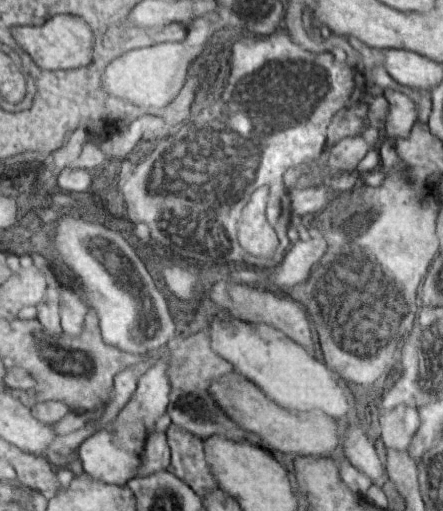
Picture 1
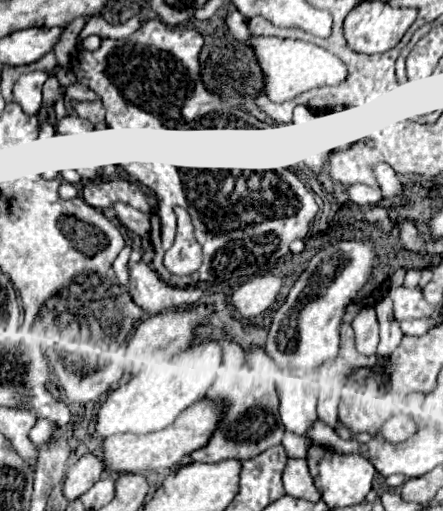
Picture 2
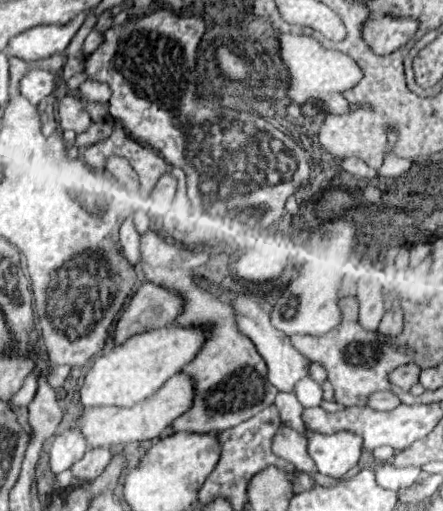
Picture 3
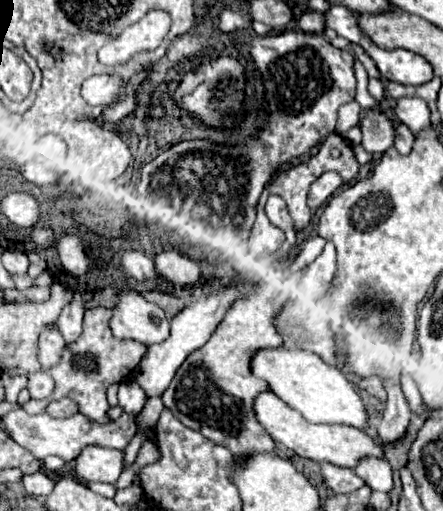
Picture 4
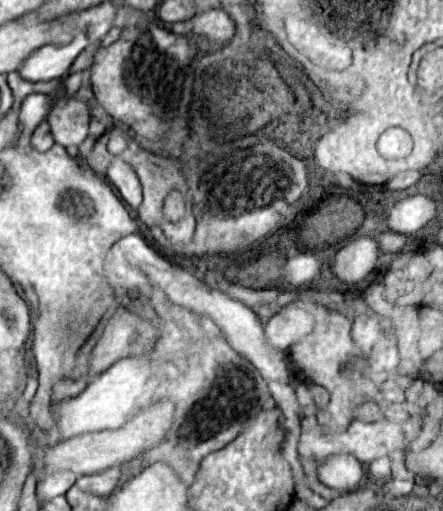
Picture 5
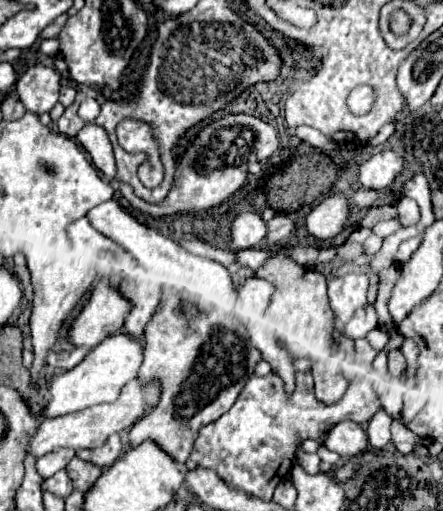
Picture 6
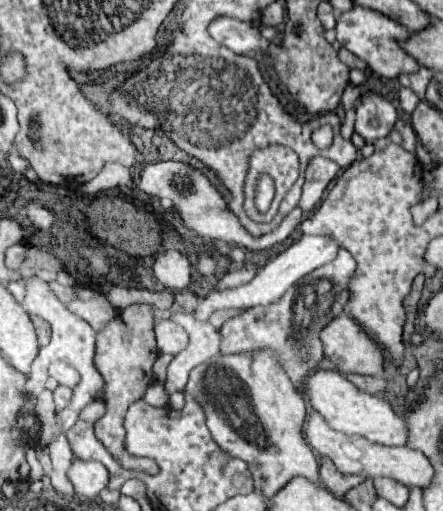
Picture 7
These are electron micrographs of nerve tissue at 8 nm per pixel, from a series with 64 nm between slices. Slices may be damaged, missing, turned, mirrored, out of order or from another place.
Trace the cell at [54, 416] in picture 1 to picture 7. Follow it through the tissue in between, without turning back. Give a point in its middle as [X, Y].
[92, 412]

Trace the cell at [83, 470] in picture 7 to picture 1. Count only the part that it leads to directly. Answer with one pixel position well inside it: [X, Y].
[113, 454]

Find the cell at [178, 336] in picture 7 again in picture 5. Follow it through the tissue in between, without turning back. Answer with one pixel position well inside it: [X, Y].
[284, 330]

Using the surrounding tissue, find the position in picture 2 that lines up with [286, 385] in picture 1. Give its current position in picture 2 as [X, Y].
[165, 402]

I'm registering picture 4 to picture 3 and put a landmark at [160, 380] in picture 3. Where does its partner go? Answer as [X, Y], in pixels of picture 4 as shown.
[277, 394]

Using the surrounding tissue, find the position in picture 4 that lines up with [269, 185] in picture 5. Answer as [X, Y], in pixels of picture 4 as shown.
[178, 190]

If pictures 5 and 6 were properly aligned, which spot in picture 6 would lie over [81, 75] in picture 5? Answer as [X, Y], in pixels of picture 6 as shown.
[49, 43]

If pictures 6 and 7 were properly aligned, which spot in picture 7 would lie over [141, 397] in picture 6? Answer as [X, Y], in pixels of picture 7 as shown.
[299, 426]

